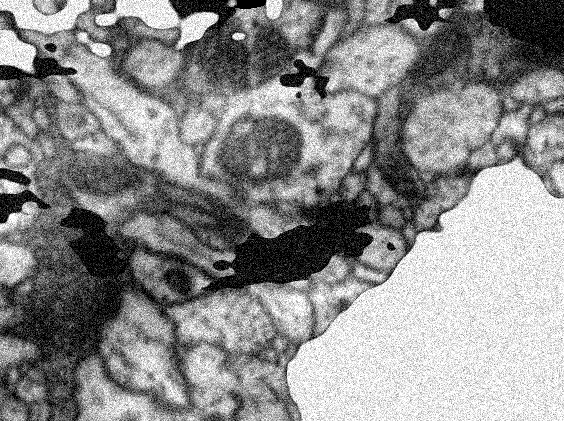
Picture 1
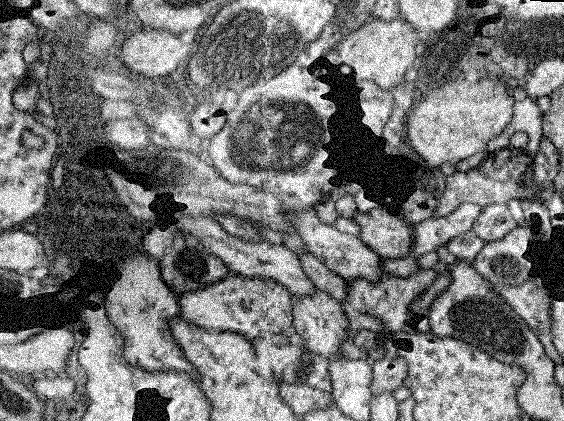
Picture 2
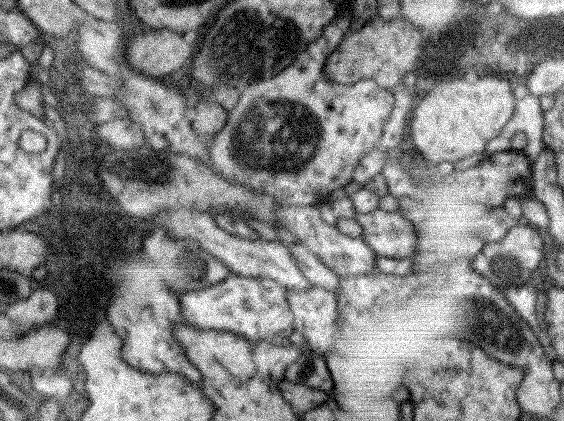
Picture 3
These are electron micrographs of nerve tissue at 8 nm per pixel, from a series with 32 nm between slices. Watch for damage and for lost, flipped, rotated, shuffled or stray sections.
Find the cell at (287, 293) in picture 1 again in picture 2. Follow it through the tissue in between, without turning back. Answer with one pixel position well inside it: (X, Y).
(318, 318)

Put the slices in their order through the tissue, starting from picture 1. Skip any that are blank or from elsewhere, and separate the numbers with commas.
1, 3, 2

